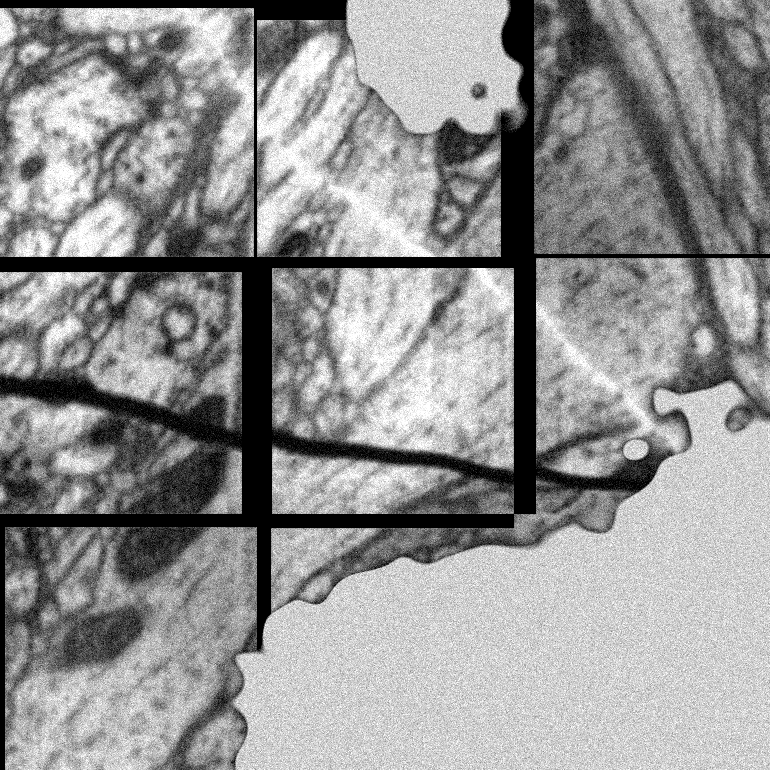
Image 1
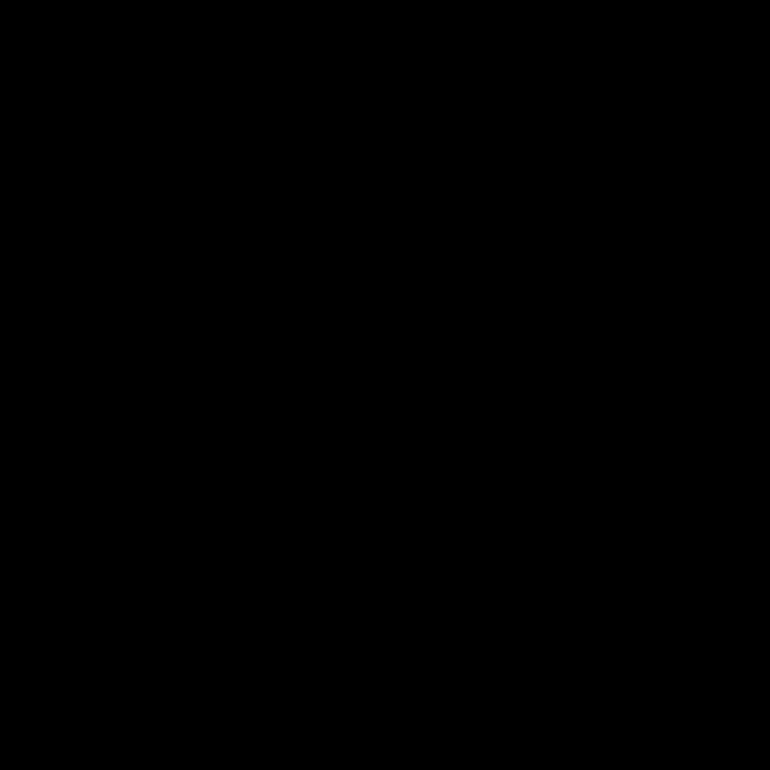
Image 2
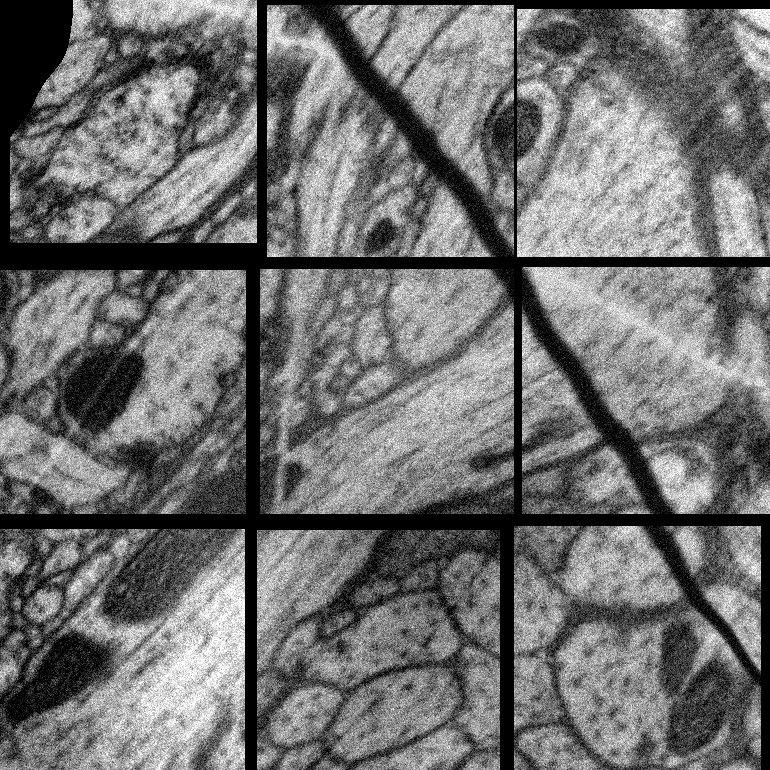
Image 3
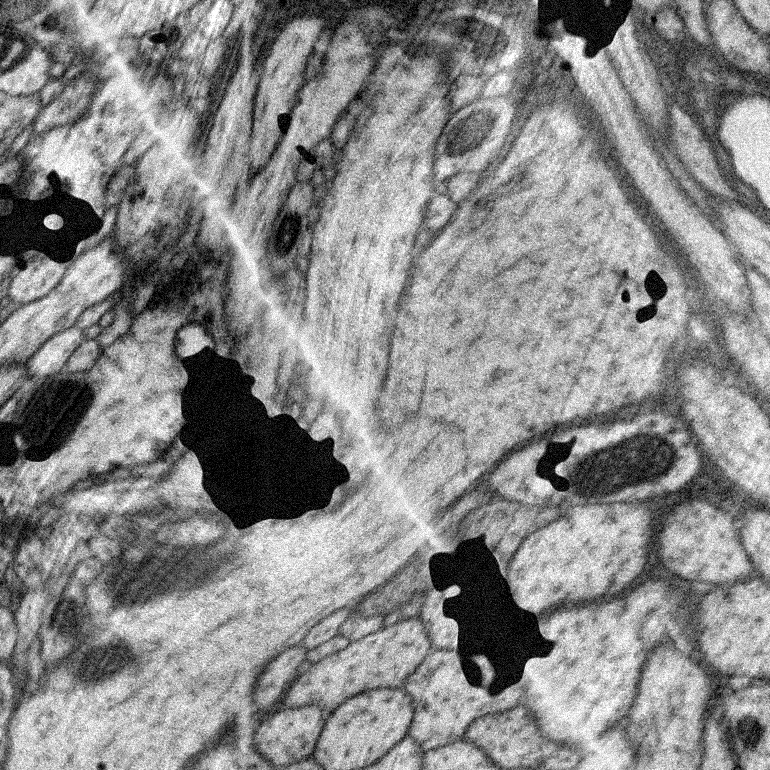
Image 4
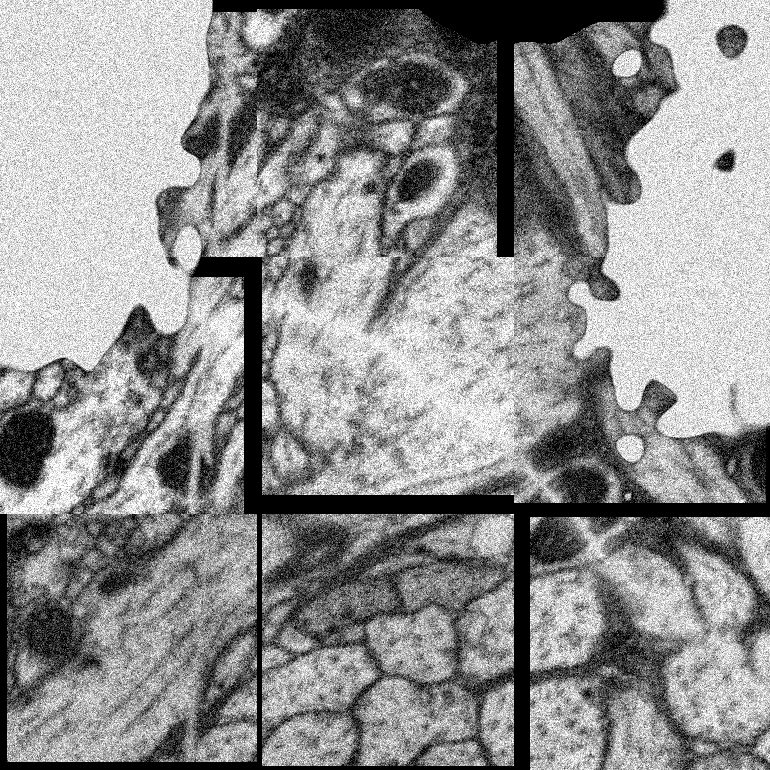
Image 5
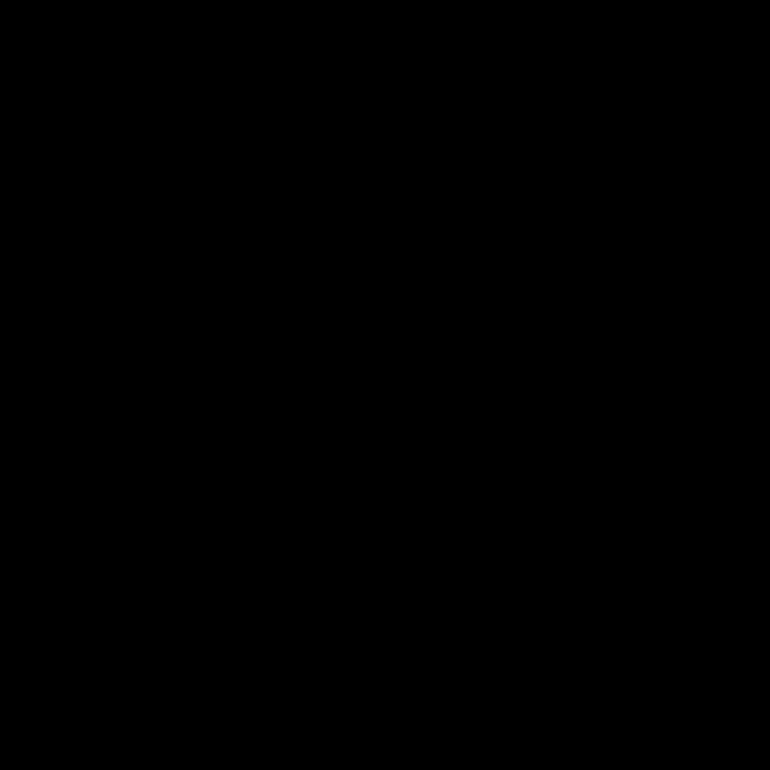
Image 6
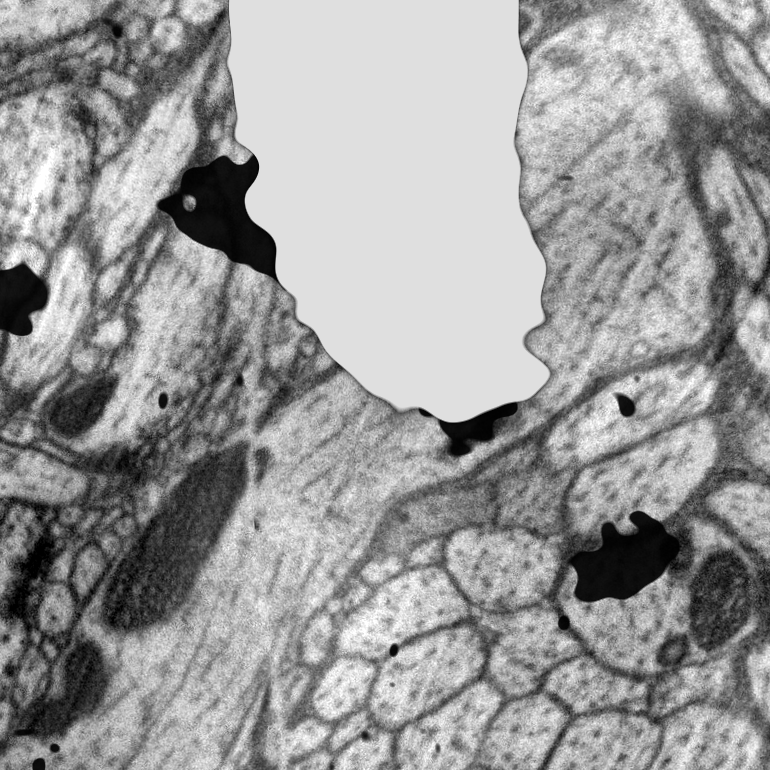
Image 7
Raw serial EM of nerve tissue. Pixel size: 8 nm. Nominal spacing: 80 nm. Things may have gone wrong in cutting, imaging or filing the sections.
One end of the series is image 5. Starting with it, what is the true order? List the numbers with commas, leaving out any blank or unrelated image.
5, 4, 1, 3, 7

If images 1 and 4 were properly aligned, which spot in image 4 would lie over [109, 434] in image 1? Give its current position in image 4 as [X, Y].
[100, 478]

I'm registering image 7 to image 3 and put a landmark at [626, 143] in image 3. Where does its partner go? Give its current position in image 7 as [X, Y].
[580, 104]

